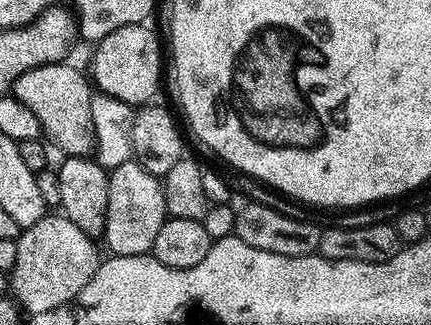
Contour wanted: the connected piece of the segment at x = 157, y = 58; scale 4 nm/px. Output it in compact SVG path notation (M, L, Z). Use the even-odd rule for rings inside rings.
M149 23L120 26L120 30L112 30L112 34L93 45L94 61L89 68L93 83L97 91L99 88L107 92L118 104L146 106L158 92L158 83L162 80L164 48L158 45L158 36L150 27Z

